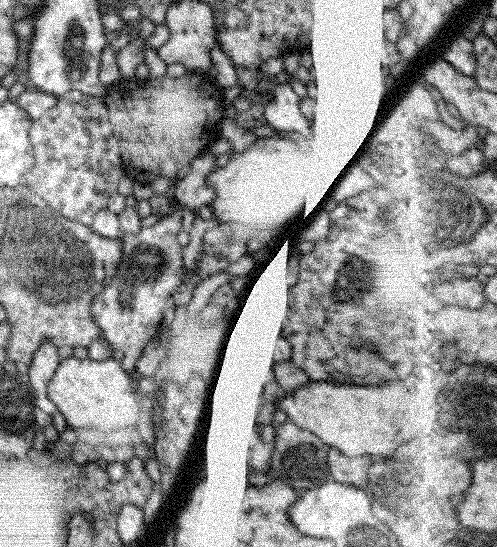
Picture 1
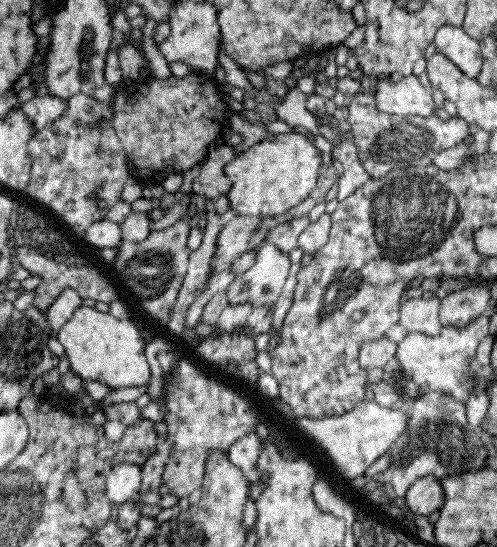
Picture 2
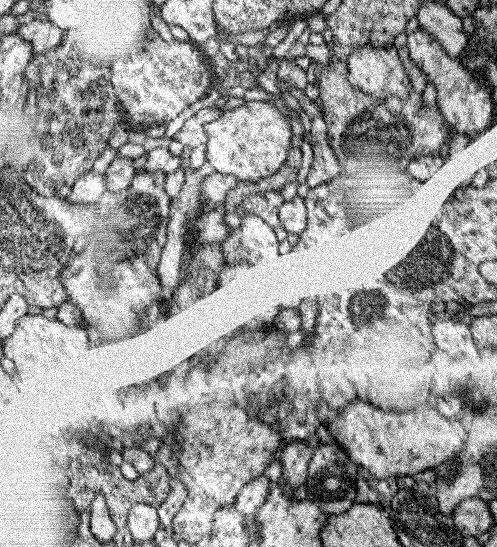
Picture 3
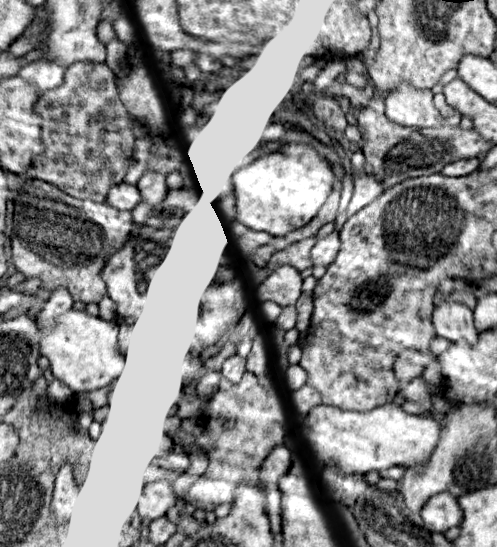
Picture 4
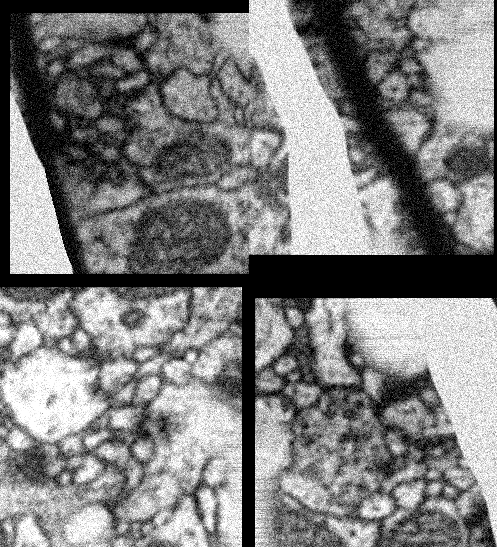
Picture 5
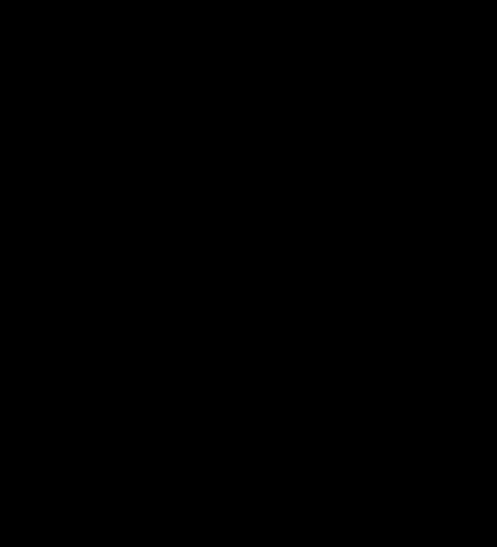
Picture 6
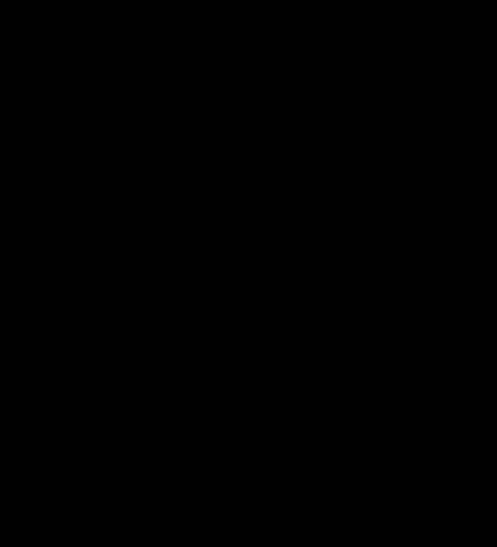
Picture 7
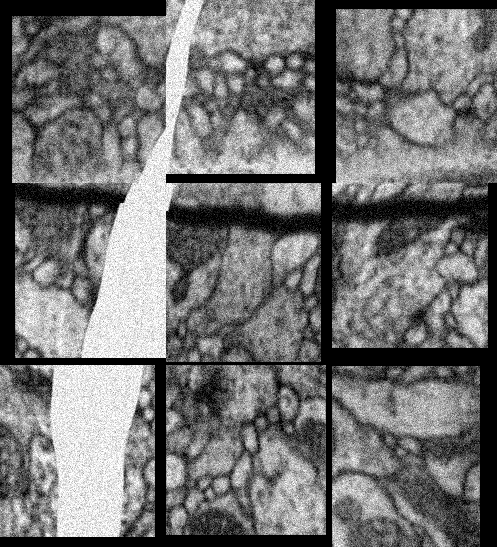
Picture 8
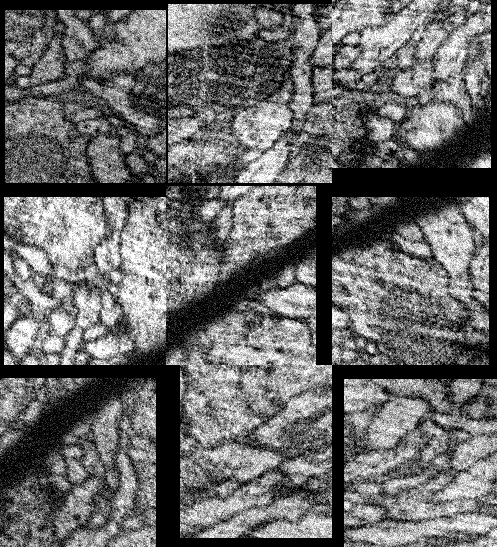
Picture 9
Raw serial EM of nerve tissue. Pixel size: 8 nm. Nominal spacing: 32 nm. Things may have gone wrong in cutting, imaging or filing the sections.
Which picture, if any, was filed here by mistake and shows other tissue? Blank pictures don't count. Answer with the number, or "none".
9

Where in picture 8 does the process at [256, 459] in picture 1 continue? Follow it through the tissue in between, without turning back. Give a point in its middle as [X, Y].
[288, 400]

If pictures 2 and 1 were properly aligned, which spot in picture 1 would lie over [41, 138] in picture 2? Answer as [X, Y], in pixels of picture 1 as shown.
[41, 124]

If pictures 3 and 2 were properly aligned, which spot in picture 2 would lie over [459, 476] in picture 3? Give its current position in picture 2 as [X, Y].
[411, 457]

